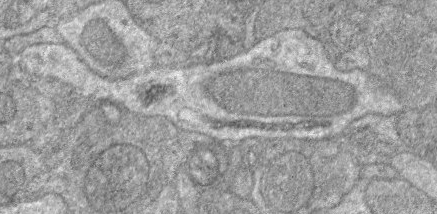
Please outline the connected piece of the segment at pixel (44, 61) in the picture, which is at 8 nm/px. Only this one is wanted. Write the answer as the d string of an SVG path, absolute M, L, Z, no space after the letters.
M302 29L279 31L247 50L213 62L185 66L159 66L122 79L106 78L94 72L67 44L39 43L23 49L16 61L30 76L53 77L63 85L73 86L81 96L92 101L111 102L143 116L169 119L180 131L205 134L220 143L240 143L256 137L265 140L297 138L303 140L335 139L347 133L350 123L366 114L398 115L405 107L398 96L366 70L343 72L335 67L323 44Z

